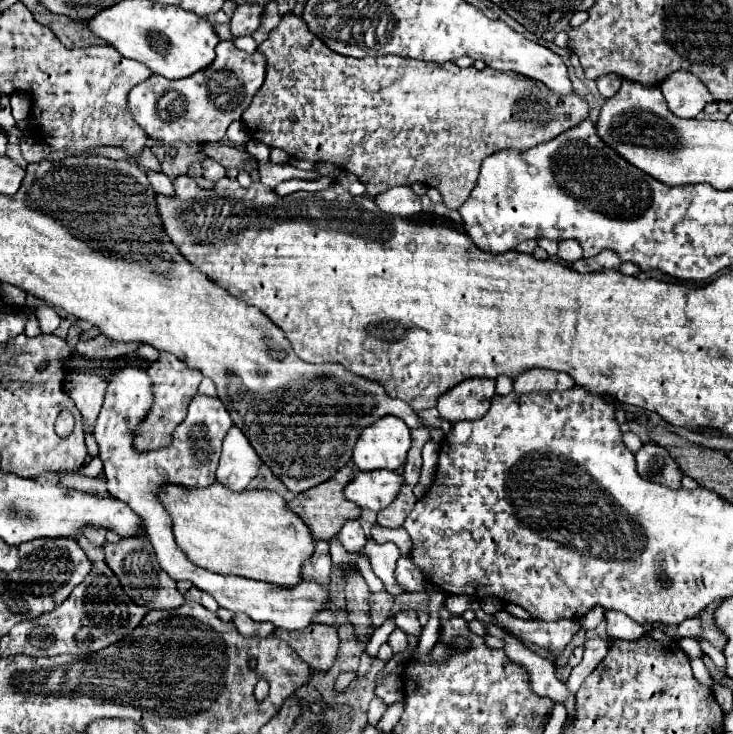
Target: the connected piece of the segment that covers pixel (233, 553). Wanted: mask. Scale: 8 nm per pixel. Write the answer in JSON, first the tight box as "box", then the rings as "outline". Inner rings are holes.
{"box":[157,483,315,587],"outline":[[[213,483],[205,489],[163,485],[157,497],[173,521],[177,547],[191,563],[215,573],[267,581],[279,587],[297,585],[301,579],[301,563],[311,555],[315,541],[281,495],[249,489],[235,493]]]}

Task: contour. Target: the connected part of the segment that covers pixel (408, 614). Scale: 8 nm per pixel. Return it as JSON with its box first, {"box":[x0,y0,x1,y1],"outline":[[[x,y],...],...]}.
{"box":[395,609,421,637],"outline":[[[405,609],[405,611],[397,611],[395,613],[395,621],[397,621],[397,627],[403,629],[407,635],[413,635],[413,637],[421,637],[421,623],[417,619],[417,613],[411,611],[411,609]]]}

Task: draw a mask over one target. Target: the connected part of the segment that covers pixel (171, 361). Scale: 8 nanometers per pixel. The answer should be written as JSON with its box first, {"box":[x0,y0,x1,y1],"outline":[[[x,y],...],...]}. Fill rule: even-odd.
{"box":[133,353,203,451],"outline":[[[161,353],[161,357],[157,361],[149,361],[145,373],[153,381],[153,405],[135,431],[133,447],[137,451],[155,451],[155,449],[161,449],[171,443],[173,431],[183,423],[183,419],[187,415],[187,407],[189,407],[191,399],[197,395],[197,387],[199,387],[203,375],[197,369],[189,369],[185,363],[181,363],[177,357],[173,357],[169,353]]]}

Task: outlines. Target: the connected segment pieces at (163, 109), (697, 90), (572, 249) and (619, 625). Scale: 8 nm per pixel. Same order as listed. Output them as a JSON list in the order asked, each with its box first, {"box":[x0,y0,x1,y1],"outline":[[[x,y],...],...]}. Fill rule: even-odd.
[{"box":[128,41,265,145],"outline":[[[221,41],[215,49],[215,61],[185,79],[165,79],[151,75],[149,81],[135,85],[128,95],[128,108],[137,125],[163,145],[173,143],[219,143],[231,121],[241,119],[243,109],[259,91],[265,79],[263,55],[241,53],[233,41]]]},{"box":[659,73,713,117],"outline":[[[671,73],[671,77],[667,77],[667,81],[663,81],[659,87],[669,109],[677,117],[695,117],[709,101],[713,101],[707,87],[701,85],[693,73]]]},{"box":[557,239,583,263],"outline":[[[575,239],[561,241],[561,243],[559,243],[559,253],[557,253],[557,257],[559,257],[561,261],[567,261],[567,263],[575,263],[577,259],[581,259],[583,253],[581,253],[579,241],[575,241]]]},{"box":[605,613,645,641],"outline":[[[607,613],[605,615],[607,619],[607,635],[609,637],[619,637],[619,639],[625,639],[625,641],[637,641],[643,633],[645,633],[645,627],[627,619],[623,613]]]}]

